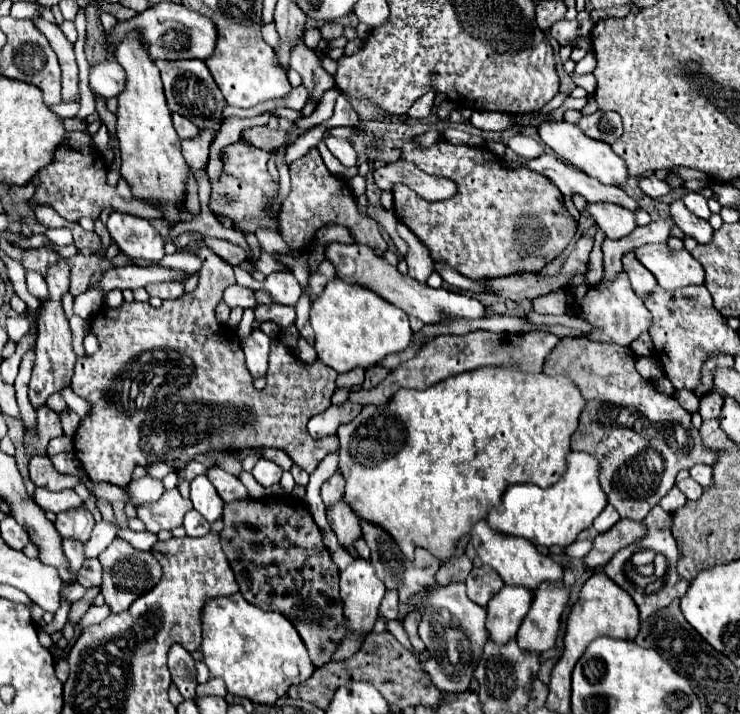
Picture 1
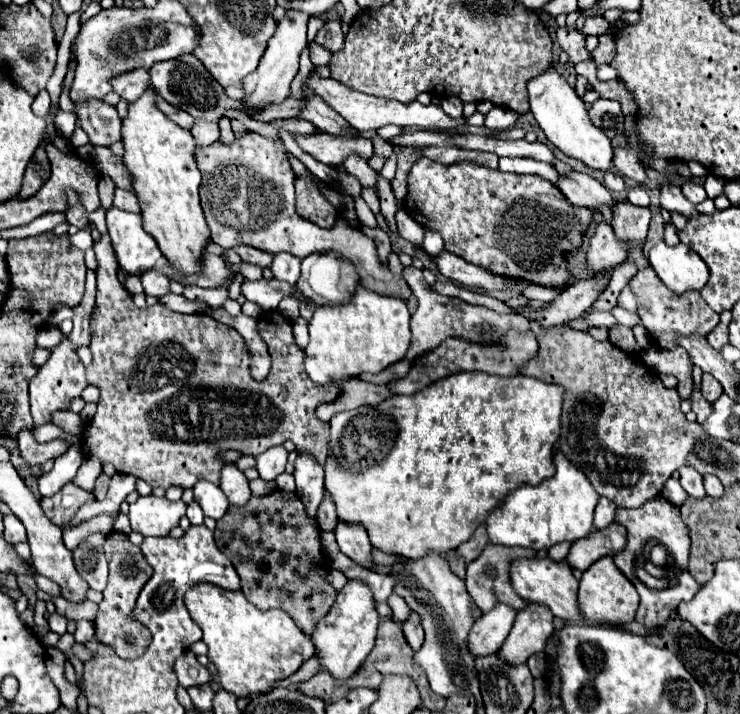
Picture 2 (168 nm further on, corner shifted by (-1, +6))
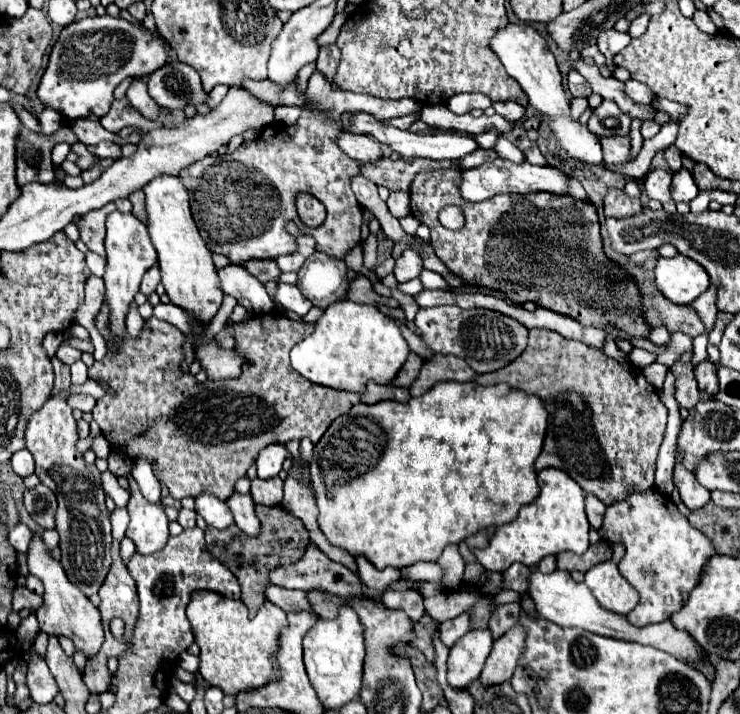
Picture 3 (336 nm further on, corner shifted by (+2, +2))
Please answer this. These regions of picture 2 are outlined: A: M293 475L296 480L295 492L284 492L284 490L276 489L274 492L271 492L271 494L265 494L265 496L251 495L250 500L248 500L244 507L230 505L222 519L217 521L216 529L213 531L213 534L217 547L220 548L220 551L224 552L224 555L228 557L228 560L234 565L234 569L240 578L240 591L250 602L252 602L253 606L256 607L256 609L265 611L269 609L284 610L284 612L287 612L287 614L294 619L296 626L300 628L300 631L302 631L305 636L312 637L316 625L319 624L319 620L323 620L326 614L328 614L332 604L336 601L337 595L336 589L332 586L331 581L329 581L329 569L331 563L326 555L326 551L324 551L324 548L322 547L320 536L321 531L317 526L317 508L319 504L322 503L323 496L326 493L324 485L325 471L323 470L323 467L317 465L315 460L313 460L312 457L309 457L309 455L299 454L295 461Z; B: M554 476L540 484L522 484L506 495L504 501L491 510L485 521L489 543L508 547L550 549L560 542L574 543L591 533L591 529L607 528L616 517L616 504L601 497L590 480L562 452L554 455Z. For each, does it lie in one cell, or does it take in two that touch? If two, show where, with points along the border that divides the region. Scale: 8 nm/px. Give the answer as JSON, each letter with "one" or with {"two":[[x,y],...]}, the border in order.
{"A":{"two":[[294,493],[298,495],[306,512],[316,519]]},"B":{"two":[[600,496],[593,512],[592,526],[594,528]]}}

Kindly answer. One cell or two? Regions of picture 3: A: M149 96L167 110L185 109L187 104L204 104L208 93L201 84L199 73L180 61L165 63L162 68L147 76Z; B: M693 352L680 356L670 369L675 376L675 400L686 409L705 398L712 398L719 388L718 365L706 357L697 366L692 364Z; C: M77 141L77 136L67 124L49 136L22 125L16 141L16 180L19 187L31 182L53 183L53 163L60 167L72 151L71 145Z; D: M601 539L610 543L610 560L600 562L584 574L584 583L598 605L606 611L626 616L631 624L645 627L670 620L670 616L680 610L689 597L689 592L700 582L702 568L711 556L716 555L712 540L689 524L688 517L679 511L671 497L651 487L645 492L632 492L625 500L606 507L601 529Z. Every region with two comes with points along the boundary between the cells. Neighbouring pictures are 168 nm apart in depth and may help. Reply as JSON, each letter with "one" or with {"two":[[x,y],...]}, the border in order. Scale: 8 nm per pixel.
{"A":"one","B":{"two":[[694,368],[694,378],[703,396]]},"C":{"two":[[70,145],[67,142],[57,143],[50,150],[52,163]]},"D":{"two":[[610,543],[619,542],[624,547],[617,568],[639,596],[636,606],[626,616]]}}

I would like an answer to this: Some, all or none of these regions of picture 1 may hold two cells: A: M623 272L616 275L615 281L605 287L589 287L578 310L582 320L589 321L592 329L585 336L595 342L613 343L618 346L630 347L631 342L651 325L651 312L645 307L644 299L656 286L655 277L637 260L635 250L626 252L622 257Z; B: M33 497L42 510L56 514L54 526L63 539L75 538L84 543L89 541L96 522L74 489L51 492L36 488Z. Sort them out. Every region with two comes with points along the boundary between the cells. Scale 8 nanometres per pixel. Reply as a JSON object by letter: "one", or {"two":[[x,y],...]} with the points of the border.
{"A":{"two":[[623,270],[632,289],[643,299]]},"B":{"two":[[83,505],[80,504],[70,509],[59,511],[56,514]]}}

